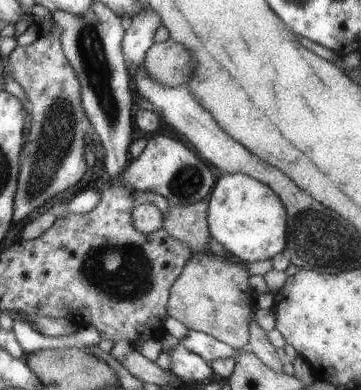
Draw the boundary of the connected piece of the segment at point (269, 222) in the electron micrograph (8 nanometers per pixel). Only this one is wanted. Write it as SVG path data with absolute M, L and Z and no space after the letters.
M222 174L216 179L208 198L206 217L210 236L247 265L272 259L287 246L288 216L283 201L265 183L246 174Z

